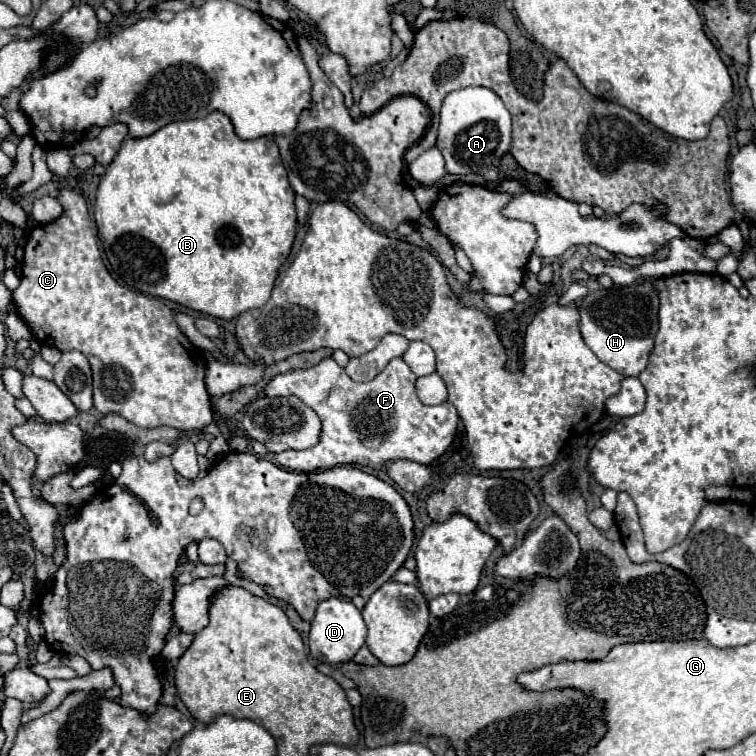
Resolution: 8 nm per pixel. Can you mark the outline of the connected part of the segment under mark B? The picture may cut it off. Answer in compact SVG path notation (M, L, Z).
M212 112L200 120L172 122L146 138L126 138L122 142L120 152L116 154L112 164L106 168L106 174L102 176L102 180L98 184L98 196L95 198L93 214L98 228L98 236L104 246L106 258L112 266L112 272L124 284L128 284L130 288L134 288L142 294L158 296L158 298L182 304L186 308L192 308L196 312L202 312L202 314L208 314L214 318L224 318L224 320L232 320L238 314L252 310L252 308L262 308L268 302L270 292L276 282L276 276L278 276L278 270L286 262L286 258L292 250L294 238L296 238L297 217L296 210L294 210L294 190L288 184L286 170L282 166L274 136L262 136L256 140L240 140L234 132L230 118L222 112Z

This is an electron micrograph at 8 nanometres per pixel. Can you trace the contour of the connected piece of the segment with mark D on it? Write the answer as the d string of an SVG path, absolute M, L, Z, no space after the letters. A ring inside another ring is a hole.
M328 598L318 604L316 616L312 620L308 646L310 654L314 658L322 658L328 664L340 664L354 658L354 654L360 650L360 646L366 640L366 624L362 620L362 612L344 598Z

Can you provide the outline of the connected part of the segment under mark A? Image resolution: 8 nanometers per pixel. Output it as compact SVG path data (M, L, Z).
M462 88L450 92L440 110L440 130L436 146L446 160L446 172L468 176L490 168L510 150L512 118L502 100L490 88Z

